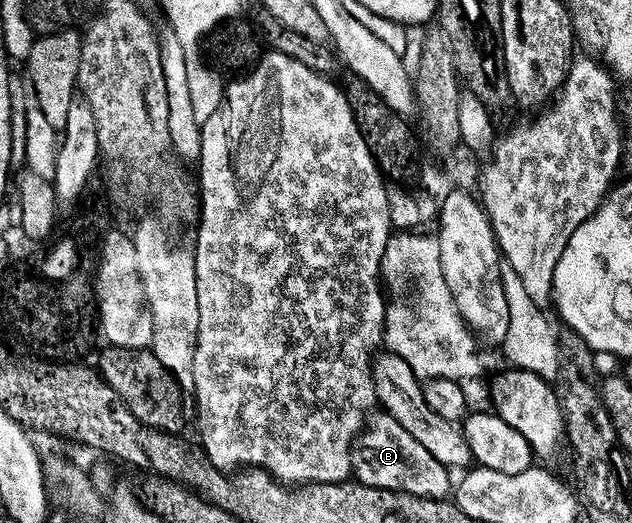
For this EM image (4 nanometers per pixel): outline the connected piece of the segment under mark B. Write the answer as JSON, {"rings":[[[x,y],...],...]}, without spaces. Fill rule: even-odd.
{"rings":[[[385,411],[377,412],[365,424],[352,451],[352,471],[361,485],[409,493],[415,497],[444,499],[454,485],[453,479],[448,478],[450,469],[430,455],[398,420]]]}

